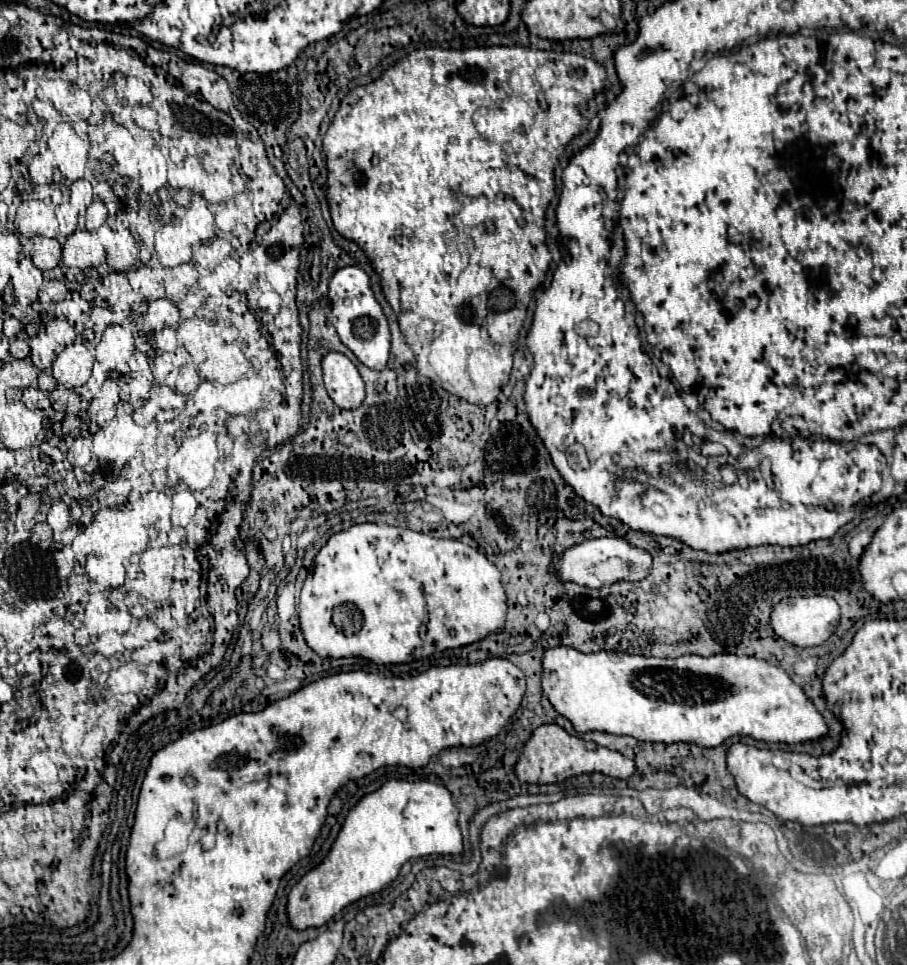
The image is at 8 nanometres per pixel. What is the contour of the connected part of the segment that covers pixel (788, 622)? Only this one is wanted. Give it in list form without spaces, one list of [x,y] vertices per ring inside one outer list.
[[[786,597],[774,605],[770,613],[770,625],[778,637],[798,647],[822,645],[838,627],[840,609],[832,597]]]

